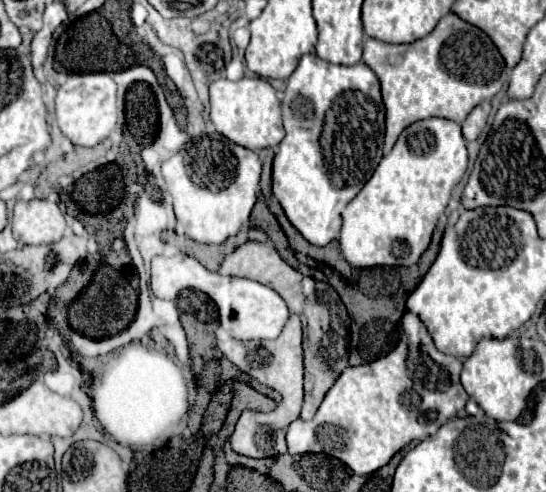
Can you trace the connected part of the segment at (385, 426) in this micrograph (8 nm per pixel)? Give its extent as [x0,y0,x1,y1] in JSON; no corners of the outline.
[286,313,468,475]

